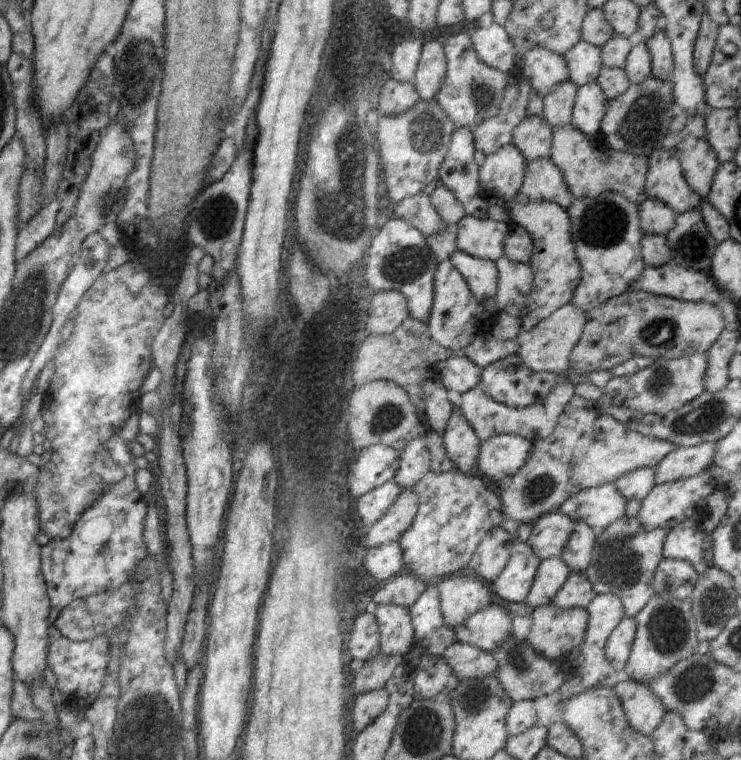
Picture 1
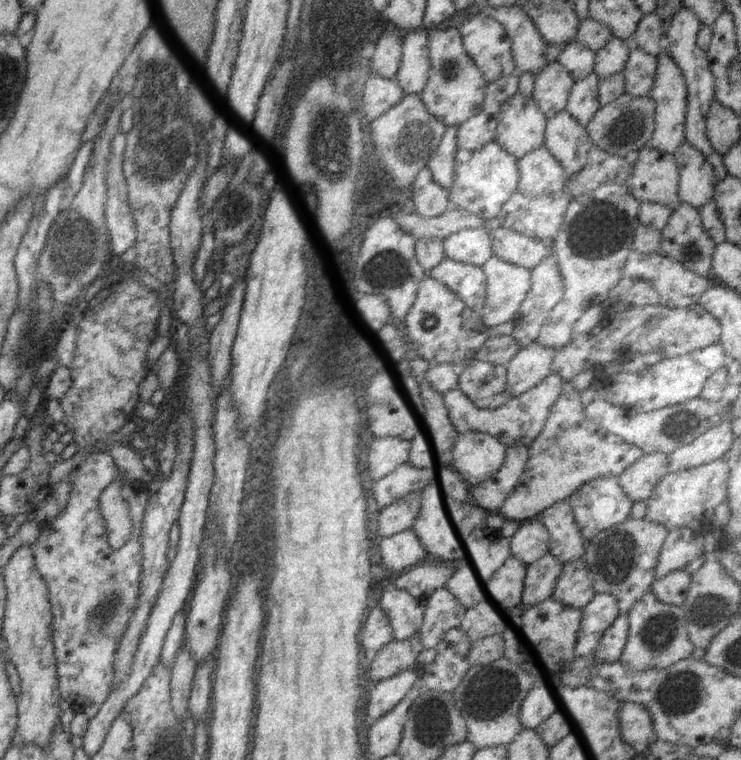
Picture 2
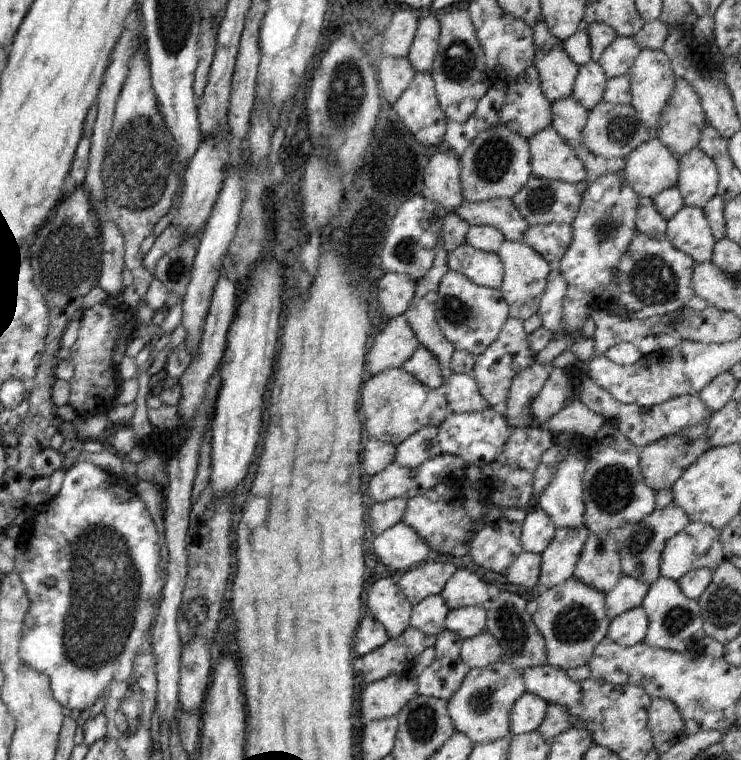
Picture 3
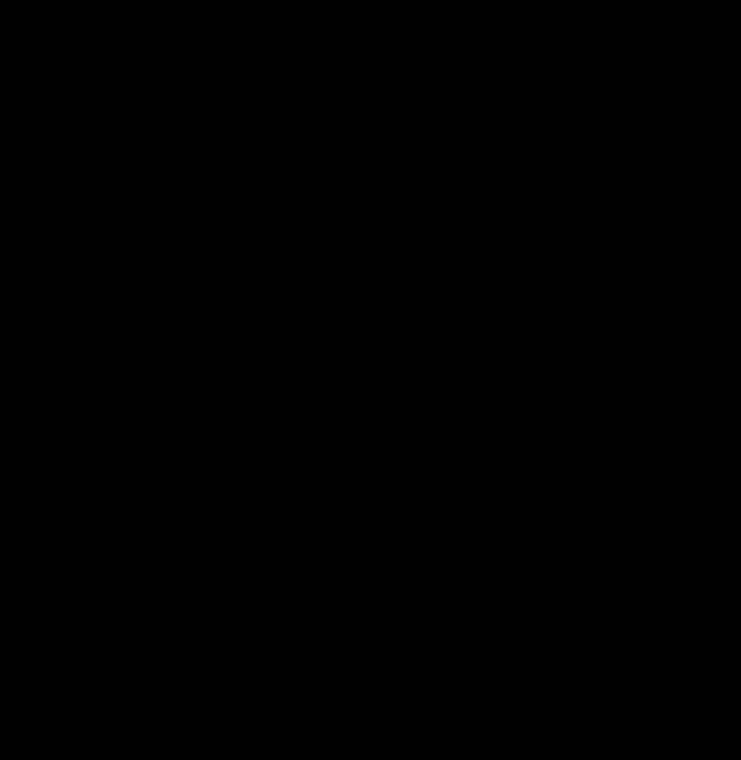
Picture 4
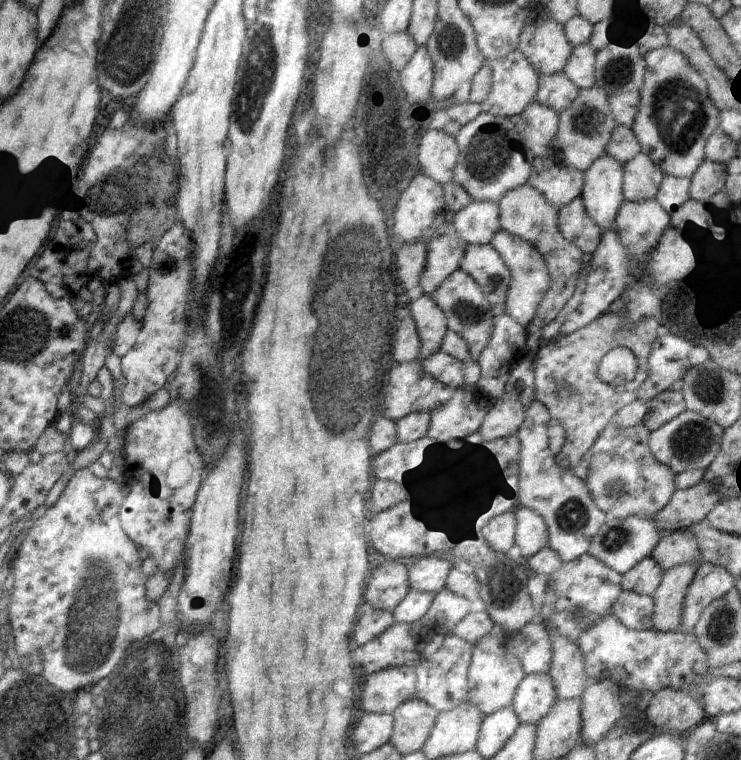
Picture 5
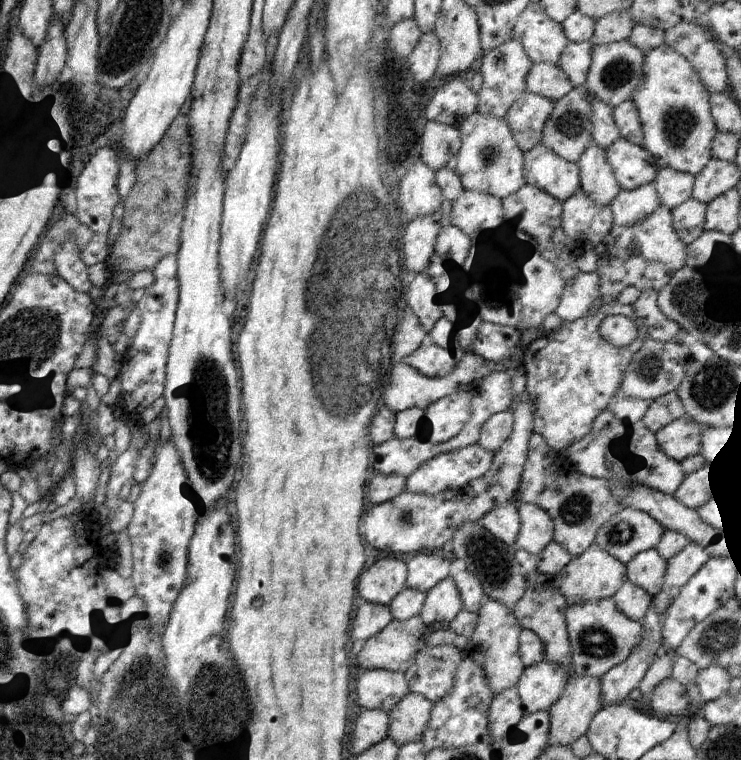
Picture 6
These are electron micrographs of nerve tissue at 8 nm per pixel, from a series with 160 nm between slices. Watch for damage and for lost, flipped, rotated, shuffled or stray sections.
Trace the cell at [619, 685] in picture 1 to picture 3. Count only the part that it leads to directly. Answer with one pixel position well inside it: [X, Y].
[665, 721]

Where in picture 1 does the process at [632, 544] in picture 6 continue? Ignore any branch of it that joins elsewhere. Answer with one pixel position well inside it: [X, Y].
[577, 593]

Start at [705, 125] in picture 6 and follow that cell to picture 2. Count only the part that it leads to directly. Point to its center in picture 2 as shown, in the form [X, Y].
[640, 69]

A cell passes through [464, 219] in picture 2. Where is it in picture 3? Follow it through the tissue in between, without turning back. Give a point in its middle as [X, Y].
[500, 214]

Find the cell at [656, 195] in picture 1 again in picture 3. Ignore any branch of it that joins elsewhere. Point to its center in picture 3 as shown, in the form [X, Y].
[651, 169]

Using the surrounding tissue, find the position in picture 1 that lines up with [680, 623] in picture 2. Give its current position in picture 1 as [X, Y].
[692, 616]

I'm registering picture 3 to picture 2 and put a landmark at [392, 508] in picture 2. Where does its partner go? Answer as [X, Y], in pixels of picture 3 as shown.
[382, 514]

